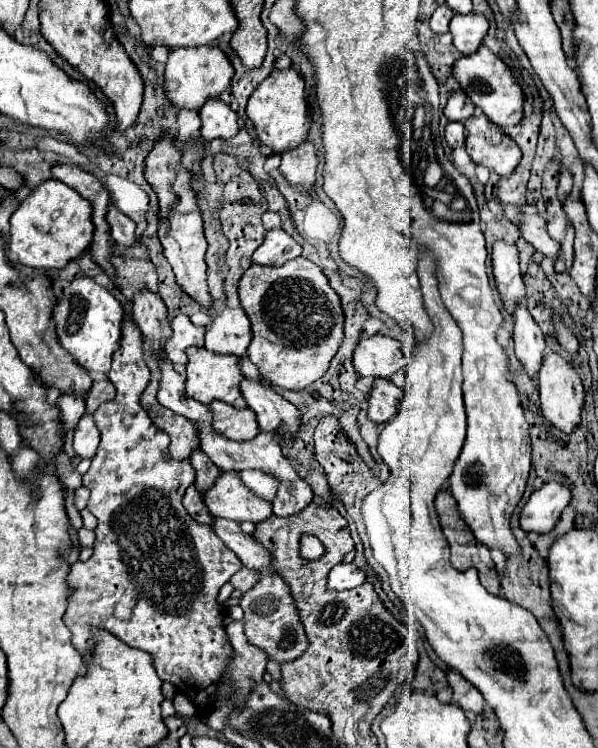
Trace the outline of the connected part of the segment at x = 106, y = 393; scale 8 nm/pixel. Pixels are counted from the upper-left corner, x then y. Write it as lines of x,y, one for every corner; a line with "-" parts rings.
97,378
91,386
91,392
87,394
87,414
97,410
101,404
109,402
115,398
115,386
107,378

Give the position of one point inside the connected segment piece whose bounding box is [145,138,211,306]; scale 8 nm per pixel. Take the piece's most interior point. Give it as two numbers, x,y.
181,233

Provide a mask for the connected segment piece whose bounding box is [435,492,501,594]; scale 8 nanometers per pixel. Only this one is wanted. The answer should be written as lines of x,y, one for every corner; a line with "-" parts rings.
439,492
437,498
435,498
435,508
437,508
437,514
439,514
439,522
441,522
443,534
445,534
447,542
449,542
449,548
451,548
451,564
453,564
453,568
461,570
461,572
465,572
467,568
477,568
481,584
491,594
499,594
501,592
501,584
499,584
499,576
495,572
495,562
493,562
493,558
489,554
489,548
475,540
475,536
471,534
471,528
463,522
463,518
459,514
455,498
451,494
447,494
447,492

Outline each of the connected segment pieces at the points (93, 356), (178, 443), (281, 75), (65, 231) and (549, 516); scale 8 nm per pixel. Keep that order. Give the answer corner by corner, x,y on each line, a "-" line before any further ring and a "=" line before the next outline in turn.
77,278
65,286
63,296
55,308
55,324
61,346
73,354
73,358
89,372
107,374
111,368
111,356
119,348
123,330
123,306
93,278
=
152,379
141,395
140,403
147,410
154,424
165,430
171,438
169,454
175,460
189,460
193,450
199,448
199,438
195,438
195,428
191,428
191,420
183,418
175,412
161,406
157,402
159,382
=
295,68
273,70
271,78
265,78
259,88
249,98
247,116
255,124
255,132
261,144
269,146
275,154
283,154
287,150
295,150
299,144
307,140
307,132
311,126
311,114
307,110
305,82
=
61,180
41,182
11,214
11,236
9,236
9,258
17,264
31,268
63,268
69,260
79,258
91,244
95,224
91,220
91,204
81,198
73,188
63,184
=
545,482
539,490
535,490
521,510
521,528
527,532
551,532
569,504
571,492
561,482

